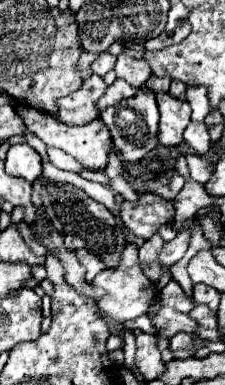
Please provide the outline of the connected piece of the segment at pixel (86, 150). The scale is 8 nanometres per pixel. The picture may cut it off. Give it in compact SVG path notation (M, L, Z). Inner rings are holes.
M19 104L17 106L17 112L19 114L27 114L29 116L29 122L27 122L27 128L39 136L43 142L47 142L49 146L55 146L55 148L61 148L65 150L67 154L71 154L77 162L81 162L83 166L87 168L95 168L95 170L101 170L107 166L107 160L109 160L109 152L113 148L113 142L111 142L111 134L109 134L109 128L103 124L103 120L93 120L91 124L85 124L85 126L63 126L61 122L57 122L53 116L49 114L43 114L35 108L29 108L29 106L23 106Z

